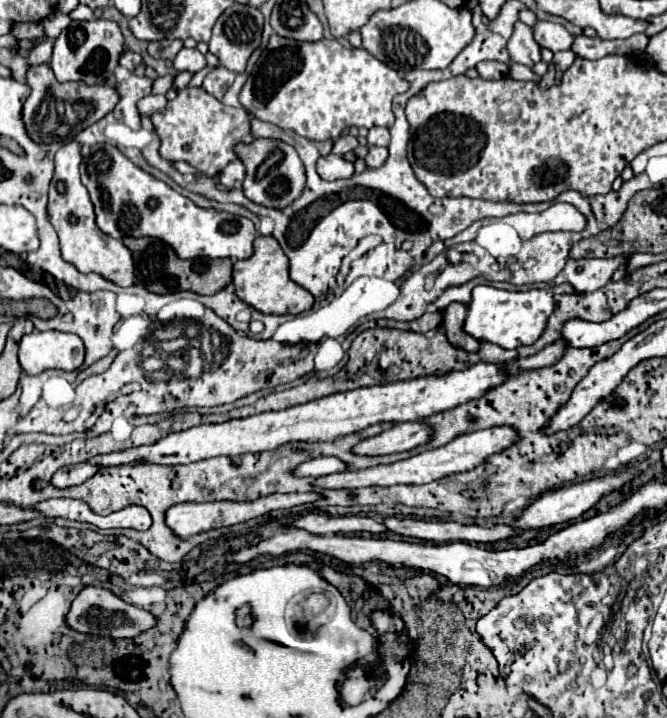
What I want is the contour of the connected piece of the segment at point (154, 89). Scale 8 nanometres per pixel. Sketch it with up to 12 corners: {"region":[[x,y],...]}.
{"region":[[173,75],[153,81],[151,93],[167,93],[173,83]]}

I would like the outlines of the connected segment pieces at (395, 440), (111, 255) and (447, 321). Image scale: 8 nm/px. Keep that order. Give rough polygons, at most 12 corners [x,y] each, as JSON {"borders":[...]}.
{"borders":[[[421,421],[399,423],[351,451],[367,457],[411,451],[427,443]],[[79,143],[55,155],[47,219],[61,255],[119,287],[131,251],[103,235],[79,179]],[[451,303],[443,311],[443,329],[451,345],[477,351],[479,341],[463,335],[467,307]]]}

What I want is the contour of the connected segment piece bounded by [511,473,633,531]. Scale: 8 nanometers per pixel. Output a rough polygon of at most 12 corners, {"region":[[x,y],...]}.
{"region":[[605,475],[535,499],[513,529],[581,517],[633,475]]}

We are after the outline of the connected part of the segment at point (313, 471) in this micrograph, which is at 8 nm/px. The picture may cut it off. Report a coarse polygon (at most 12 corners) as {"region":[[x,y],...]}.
{"region":[[319,457],[295,469],[301,477],[321,477],[345,471],[335,457]]}

